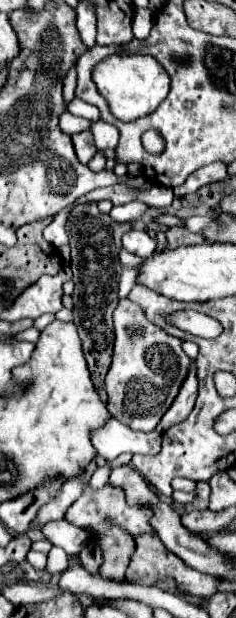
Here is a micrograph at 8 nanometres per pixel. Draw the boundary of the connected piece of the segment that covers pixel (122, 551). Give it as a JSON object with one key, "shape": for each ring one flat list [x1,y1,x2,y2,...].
{"shape":[[109,525,105,531,97,533,97,545,103,551,103,565,99,569,99,575,107,577,109,581,125,577,125,569,135,551,133,537,125,529]]}

